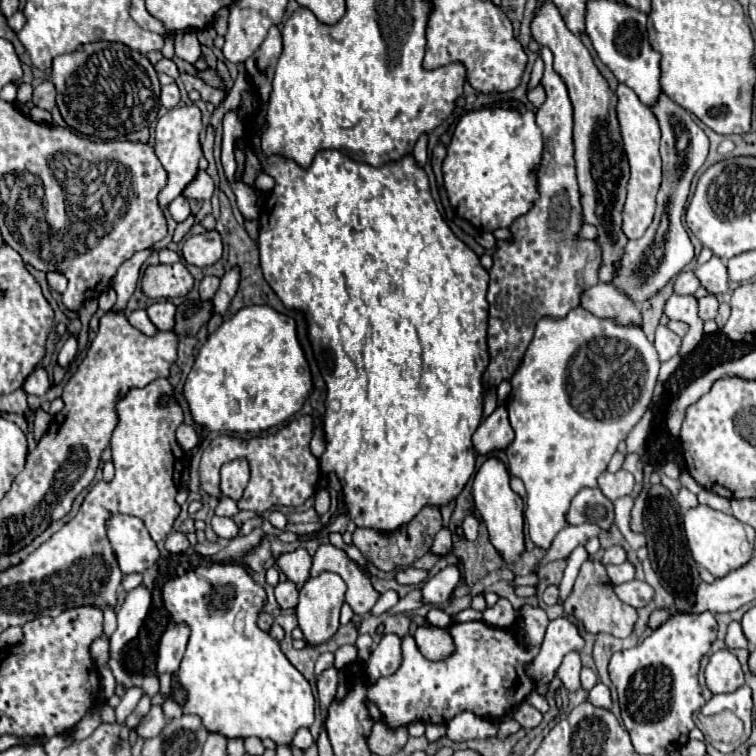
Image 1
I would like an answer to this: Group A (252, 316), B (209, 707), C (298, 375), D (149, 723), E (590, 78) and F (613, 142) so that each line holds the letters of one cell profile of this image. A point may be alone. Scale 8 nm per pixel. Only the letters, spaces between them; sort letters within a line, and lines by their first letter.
A C
B
D
E F

